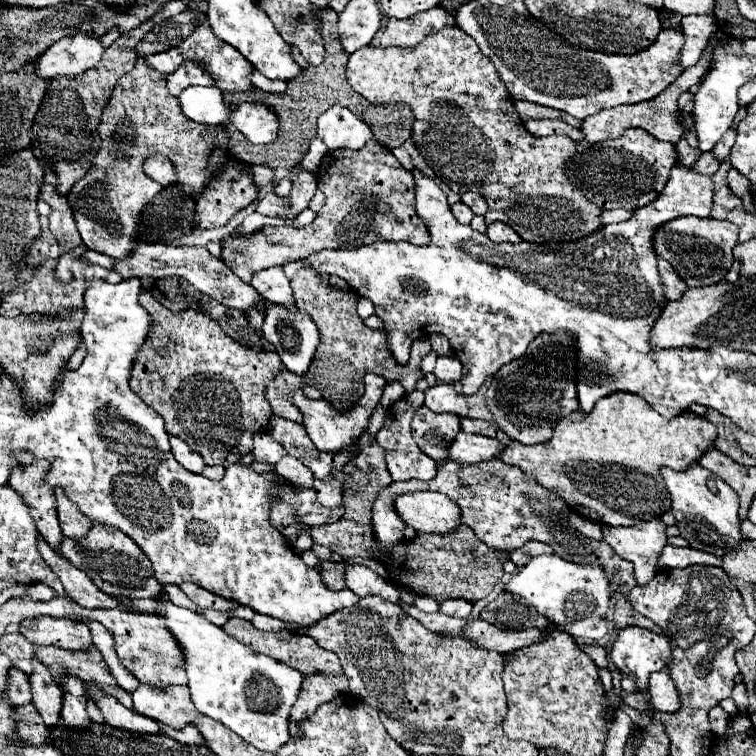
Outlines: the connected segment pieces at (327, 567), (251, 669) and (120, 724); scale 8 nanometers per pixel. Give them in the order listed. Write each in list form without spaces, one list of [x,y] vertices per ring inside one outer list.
[[[323,564],[323,582],[331,590],[341,590],[345,588],[345,566],[339,564]]]
[[[117,598],[141,614],[159,614],[167,620],[167,628],[173,632],[185,652],[185,670],[189,678],[189,692],[195,708],[237,732],[245,742],[259,750],[277,750],[289,740],[289,712],[301,692],[303,674],[269,658],[267,654],[253,652],[241,642],[223,632],[223,628],[211,624],[193,610],[175,606],[169,600],[151,598]]]
[[[89,686],[87,694],[99,706],[105,720],[111,726],[131,730],[131,732],[141,732],[141,734],[157,734],[157,732],[161,732],[155,720],[145,718],[145,716],[121,706],[121,702],[117,702],[115,698],[107,698],[107,694],[101,694],[101,690],[97,690],[97,686]]]

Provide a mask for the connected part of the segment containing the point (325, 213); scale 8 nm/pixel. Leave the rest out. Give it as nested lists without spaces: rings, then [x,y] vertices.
[[[369,140],[361,150],[327,152],[317,180],[327,200],[309,226],[299,230],[267,226],[249,238],[237,238],[225,244],[221,260],[243,282],[251,282],[251,276],[263,268],[281,266],[323,248],[359,248],[377,240],[407,240],[417,246],[429,244],[429,230],[415,212],[415,178],[379,142]]]

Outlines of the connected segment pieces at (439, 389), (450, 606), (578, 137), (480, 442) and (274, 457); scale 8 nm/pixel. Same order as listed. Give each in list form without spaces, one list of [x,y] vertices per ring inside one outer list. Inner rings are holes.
[[[435,384],[427,388],[425,406],[433,412],[453,412],[457,416],[467,416],[467,404],[463,396],[453,390],[451,384]]]
[[[445,600],[439,604],[439,612],[447,614],[447,616],[455,616],[455,618],[469,618],[473,604],[465,602],[465,600]]]
[[[527,120],[525,128],[529,134],[533,136],[551,136],[551,134],[561,134],[567,136],[575,142],[585,140],[585,134],[579,128],[573,128],[569,124],[565,124],[563,120]]]
[[[461,430],[457,434],[457,438],[449,444],[447,460],[455,460],[461,464],[477,464],[481,460],[497,458],[503,448],[505,448],[505,444],[501,444],[497,438],[465,434]]]
[[[267,432],[255,434],[253,440],[255,440],[255,444],[253,444],[251,454],[253,454],[255,462],[267,462],[267,464],[275,466],[287,454],[285,448],[271,434],[267,434]]]

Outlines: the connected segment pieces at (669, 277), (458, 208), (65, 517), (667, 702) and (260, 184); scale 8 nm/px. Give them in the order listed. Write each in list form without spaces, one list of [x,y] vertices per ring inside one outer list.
[[[657,258],[657,262],[659,262],[657,266],[659,266],[659,278],[661,278],[661,284],[663,284],[665,298],[667,300],[679,300],[681,298],[679,294],[683,294],[687,290],[685,282],[671,270],[671,264],[667,260]]]
[[[457,202],[457,204],[453,204],[451,206],[451,210],[453,210],[453,214],[455,214],[455,218],[461,222],[461,224],[469,224],[471,222],[471,218],[475,216],[463,202]]]
[[[55,490],[55,496],[57,496],[57,516],[63,534],[73,540],[83,538],[89,532],[91,520],[85,518],[85,514],[81,514],[77,506],[73,506],[73,502],[65,496],[65,492]]]
[[[667,670],[651,674],[647,692],[651,696],[653,710],[657,710],[657,712],[677,712],[679,710],[679,696],[677,696],[677,690],[675,690]]]
[[[251,166],[251,174],[253,174],[253,178],[255,178],[255,186],[261,190],[261,188],[265,188],[265,186],[269,186],[269,184],[273,184],[275,180],[275,170],[271,168],[271,166]]]

